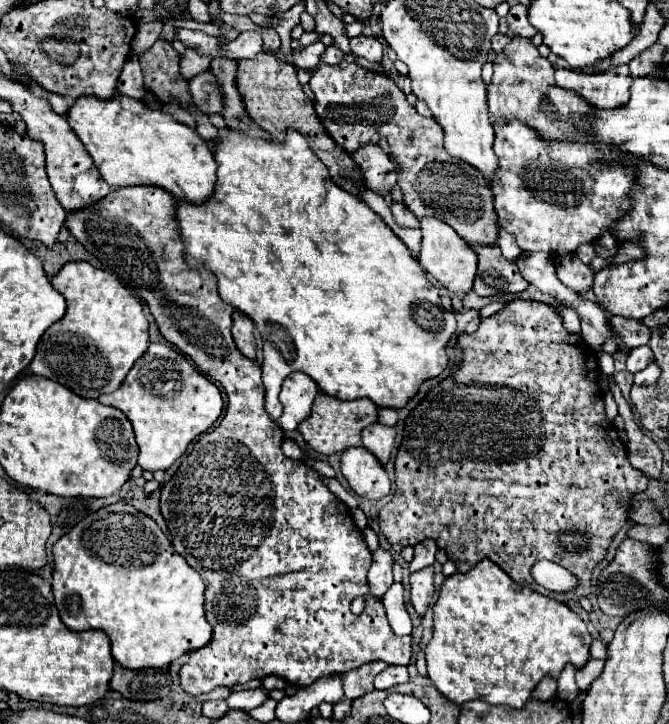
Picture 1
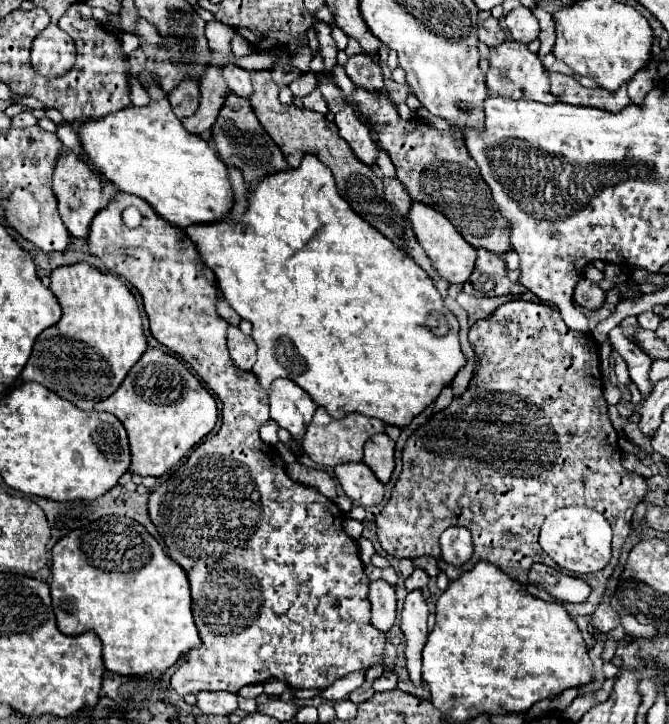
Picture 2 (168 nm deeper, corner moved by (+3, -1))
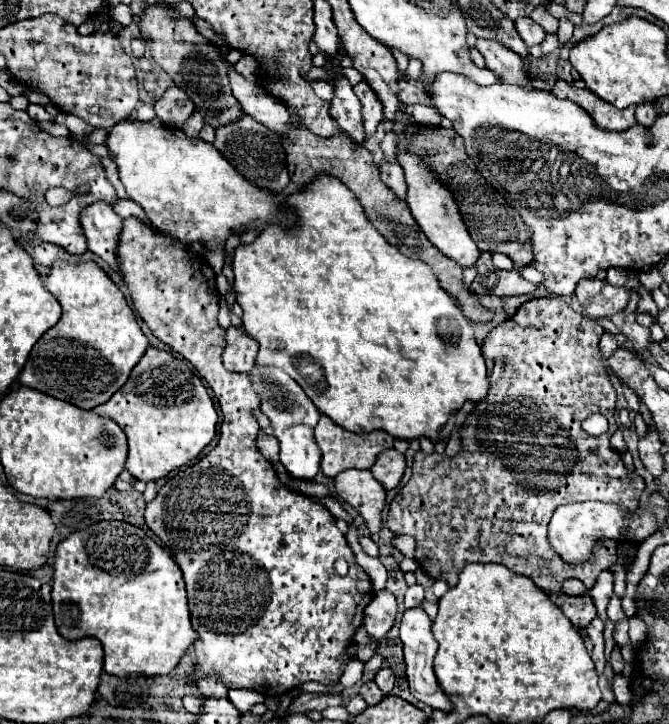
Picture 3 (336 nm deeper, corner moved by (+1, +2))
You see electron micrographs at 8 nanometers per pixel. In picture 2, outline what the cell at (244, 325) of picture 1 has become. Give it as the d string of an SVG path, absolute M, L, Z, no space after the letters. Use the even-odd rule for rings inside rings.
M228 327L228 349L234 365L242 371L250 371L256 363L256 343L252 337L244 335L238 327Z

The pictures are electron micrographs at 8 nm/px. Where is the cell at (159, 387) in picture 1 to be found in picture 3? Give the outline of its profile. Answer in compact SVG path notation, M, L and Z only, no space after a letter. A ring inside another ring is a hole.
M148 348L134 366L128 382L102 406L92 410L112 418L128 438L128 460L124 468L136 480L158 480L172 470L190 464L216 436L218 414L196 370L172 352Z

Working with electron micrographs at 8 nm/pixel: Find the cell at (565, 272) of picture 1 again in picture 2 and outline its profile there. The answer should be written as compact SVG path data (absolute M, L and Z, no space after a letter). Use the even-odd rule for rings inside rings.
M580 279L574 287L574 301L586 309L598 309L606 299L606 293L592 281Z

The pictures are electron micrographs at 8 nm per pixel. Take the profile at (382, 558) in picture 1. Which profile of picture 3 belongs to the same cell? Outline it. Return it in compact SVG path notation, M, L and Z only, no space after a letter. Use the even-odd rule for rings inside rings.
M382 592L364 610L362 626L366 628L370 638L374 638L376 644L380 644L386 638L388 630L394 626L394 618L396 618L396 598L390 592Z

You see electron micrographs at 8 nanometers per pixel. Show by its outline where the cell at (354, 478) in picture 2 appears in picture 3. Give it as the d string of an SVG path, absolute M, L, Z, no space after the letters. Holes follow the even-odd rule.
M346 470L334 478L336 494L364 518L368 530L376 534L382 528L382 510L386 506L386 490L376 482L370 470Z

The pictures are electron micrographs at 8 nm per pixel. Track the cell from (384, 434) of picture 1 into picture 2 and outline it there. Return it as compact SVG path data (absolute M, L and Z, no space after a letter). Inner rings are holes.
M376 433L376 437L370 437L364 445L364 463L372 467L374 475L382 483L388 483L394 471L394 441L386 433Z

